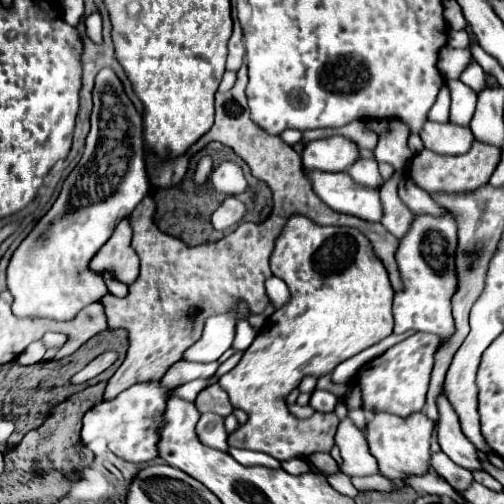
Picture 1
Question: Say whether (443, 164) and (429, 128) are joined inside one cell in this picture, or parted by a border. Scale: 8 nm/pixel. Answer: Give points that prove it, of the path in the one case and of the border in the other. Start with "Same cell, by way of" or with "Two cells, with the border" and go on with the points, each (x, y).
Two cells, with the border (424, 148), (430, 149), (431, 151), (435, 151), (435, 153), (440, 153), (443, 155), (462, 155), (463, 153), (469, 151), (474, 140)

